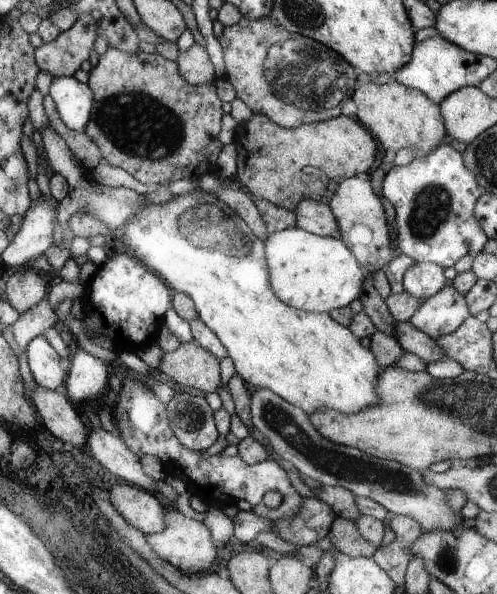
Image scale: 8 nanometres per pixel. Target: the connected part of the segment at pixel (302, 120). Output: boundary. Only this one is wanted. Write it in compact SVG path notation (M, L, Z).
M273 16L254 20L242 18L234 26L224 27L217 39L224 53L224 78L232 84L237 97L242 99L253 113L266 115L284 128L296 128L340 116L342 103L354 94L348 75L350 65L342 56L310 37L291 33L278 24Z

